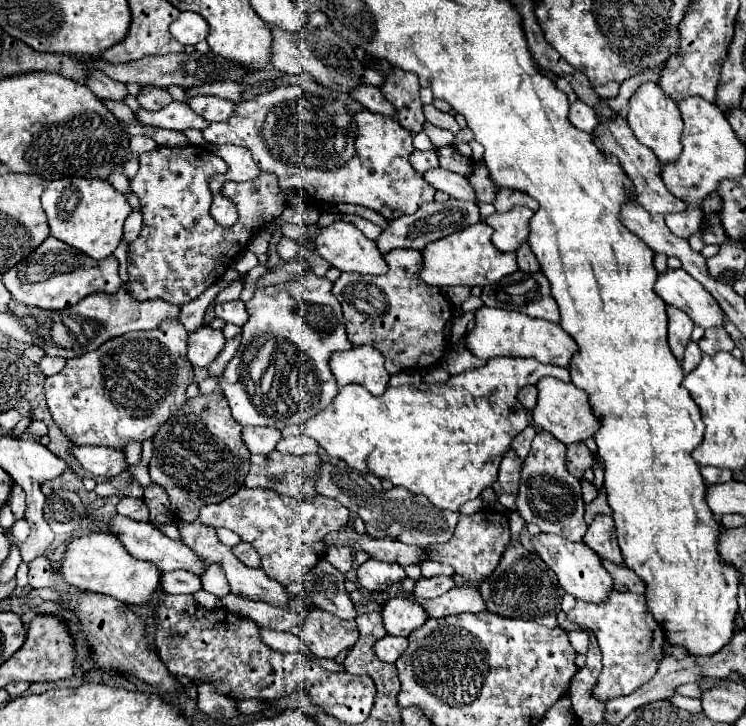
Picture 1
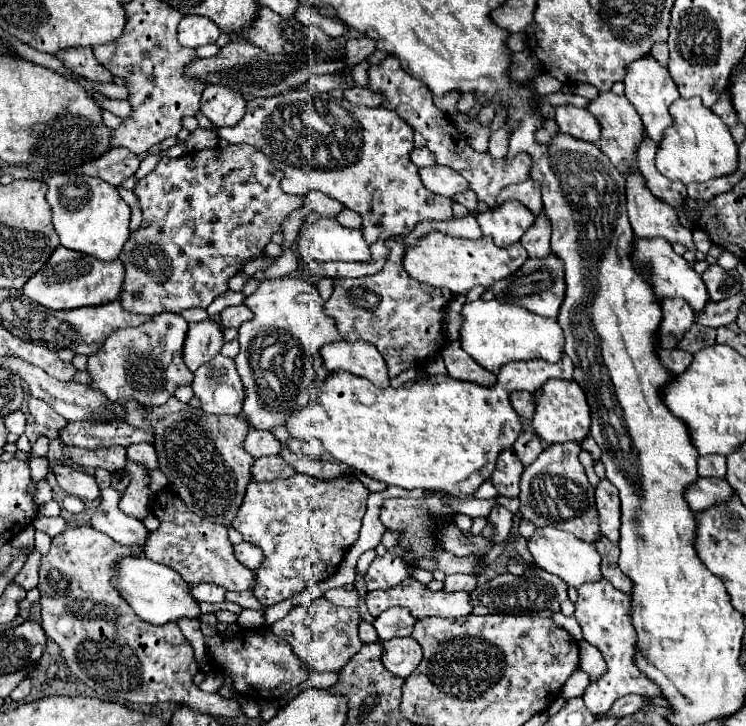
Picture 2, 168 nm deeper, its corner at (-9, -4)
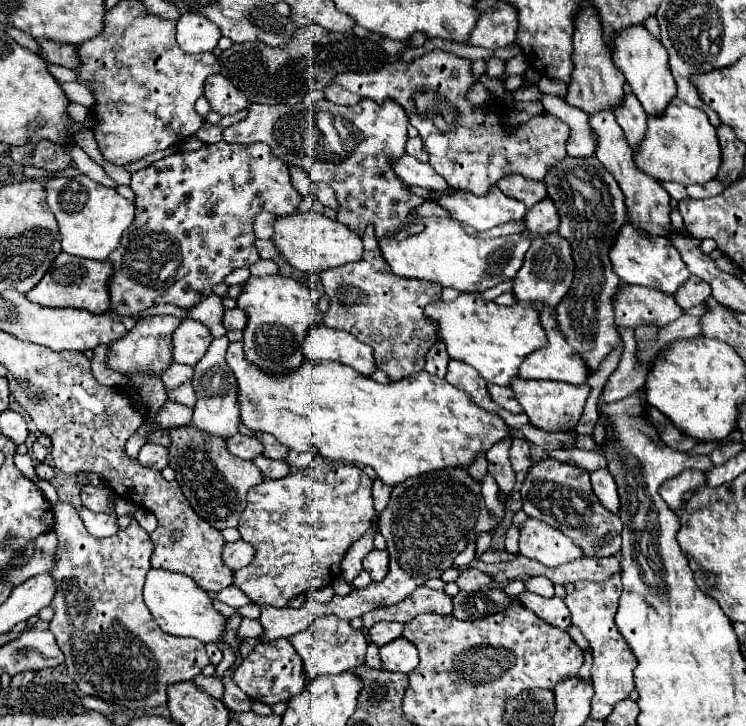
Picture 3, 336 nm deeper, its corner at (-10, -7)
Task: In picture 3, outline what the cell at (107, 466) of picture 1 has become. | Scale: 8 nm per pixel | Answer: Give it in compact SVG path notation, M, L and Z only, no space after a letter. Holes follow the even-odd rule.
M144 444L140 448L138 462L154 470L164 470L168 466L168 448L158 446L158 444Z

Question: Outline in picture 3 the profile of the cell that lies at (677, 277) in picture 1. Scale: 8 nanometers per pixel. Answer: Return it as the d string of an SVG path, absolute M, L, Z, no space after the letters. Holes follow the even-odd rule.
M624 224L620 234L616 236L614 248L610 252L610 260L614 264L614 272L626 282L626 284L638 284L654 290L662 290L666 294L676 294L684 282L690 278L690 270L686 262L682 262L682 256L674 248L674 244L666 236L650 236L630 224Z

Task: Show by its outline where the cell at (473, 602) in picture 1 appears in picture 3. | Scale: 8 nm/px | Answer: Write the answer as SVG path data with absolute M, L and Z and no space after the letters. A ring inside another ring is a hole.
M418 586L418 590L414 590L414 594L410 594L402 602L382 608L382 610L372 610L370 614L364 614L362 620L370 628L382 620L410 622L410 618L416 618L418 614L424 614L424 612L450 616L452 614L452 598L446 592L436 592L436 590L430 590L428 586Z

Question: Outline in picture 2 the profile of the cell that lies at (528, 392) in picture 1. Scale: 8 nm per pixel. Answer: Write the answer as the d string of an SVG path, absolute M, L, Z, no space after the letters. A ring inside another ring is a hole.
M515 391L515 393L511 393L509 395L509 401L511 401L511 405L513 405L513 409L517 411L517 415L521 417L521 419L527 419L527 421L531 421L531 417L533 417L533 413L535 413L535 409L533 409L533 393L529 393L529 391Z

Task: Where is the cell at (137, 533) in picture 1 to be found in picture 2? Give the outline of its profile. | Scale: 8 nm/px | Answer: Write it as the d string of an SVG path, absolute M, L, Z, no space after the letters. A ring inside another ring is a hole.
M113 487L103 489L101 503L91 517L91 527L109 535L117 543L145 545L149 531L145 529L145 525L139 519L129 517L123 511L119 511L119 507L117 507L119 499L121 499L121 493L117 489L113 489Z

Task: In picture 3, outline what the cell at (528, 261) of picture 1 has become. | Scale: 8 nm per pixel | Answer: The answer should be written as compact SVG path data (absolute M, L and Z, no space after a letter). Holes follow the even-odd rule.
M544 198L542 202L534 204L532 210L526 212L526 232L530 236L546 236L558 230L558 214L550 198Z

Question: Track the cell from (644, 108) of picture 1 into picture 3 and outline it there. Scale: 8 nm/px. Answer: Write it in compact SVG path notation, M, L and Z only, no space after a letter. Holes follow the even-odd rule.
M632 26L630 30L622 30L622 34L616 34L614 38L614 50L612 50L612 60L618 66L618 70L624 74L626 82L632 88L632 94L638 96L642 102L646 114L650 118L662 116L670 100L676 98L676 82L670 72L668 64L668 52L662 48L658 40L654 40L644 26Z

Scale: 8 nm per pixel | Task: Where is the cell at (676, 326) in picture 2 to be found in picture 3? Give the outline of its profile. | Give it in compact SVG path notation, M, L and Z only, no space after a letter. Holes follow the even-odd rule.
M622 286L614 302L614 312L616 324L622 328L638 328L642 324L662 328L684 314L674 296L662 294L660 290L646 290L642 286Z

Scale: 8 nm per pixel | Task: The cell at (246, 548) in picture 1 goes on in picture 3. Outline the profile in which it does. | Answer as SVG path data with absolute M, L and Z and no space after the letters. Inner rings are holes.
M238 540L238 542L234 542L234 544L226 544L226 546L224 546L224 562L226 562L226 566L230 566L232 570L244 568L244 566L248 566L252 560L254 560L254 548L252 548L248 542Z

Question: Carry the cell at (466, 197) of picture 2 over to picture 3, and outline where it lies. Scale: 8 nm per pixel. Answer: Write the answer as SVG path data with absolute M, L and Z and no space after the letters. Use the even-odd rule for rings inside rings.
M424 202L422 206L418 206L416 210L414 210L414 214L416 216L438 216L438 218L448 218L450 214L448 214L448 210L444 210L444 208L440 208L436 202Z

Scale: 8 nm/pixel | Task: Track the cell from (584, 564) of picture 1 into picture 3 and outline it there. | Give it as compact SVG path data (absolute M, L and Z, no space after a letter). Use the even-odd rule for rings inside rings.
M528 518L520 528L520 554L550 568L584 558L570 538L536 518Z

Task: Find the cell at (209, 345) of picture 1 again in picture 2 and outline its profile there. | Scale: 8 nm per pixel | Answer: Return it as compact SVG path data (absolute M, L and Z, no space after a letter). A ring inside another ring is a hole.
M199 321L199 323L189 323L187 337L183 343L183 361L189 371L197 371L201 363L207 363L217 355L223 347L223 331L221 327L211 321Z

